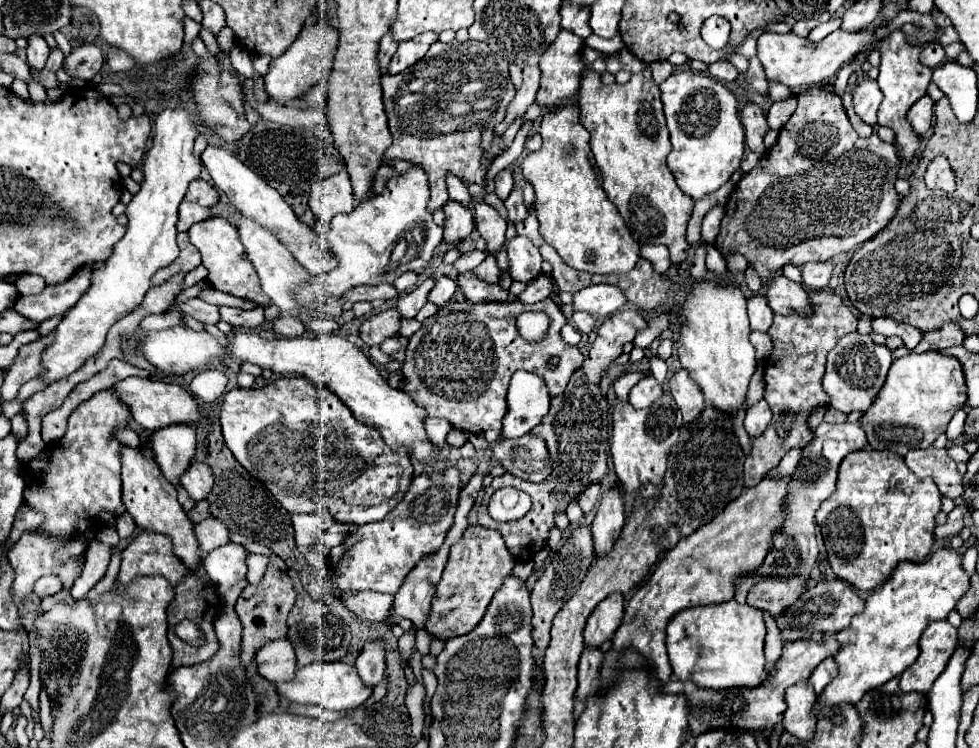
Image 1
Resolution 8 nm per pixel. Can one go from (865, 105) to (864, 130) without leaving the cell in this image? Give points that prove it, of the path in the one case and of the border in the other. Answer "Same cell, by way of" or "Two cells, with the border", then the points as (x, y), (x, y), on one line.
Two cells, with the border (853, 106), (855, 108), (856, 114), (858, 114), (858, 116), (864, 122), (866, 122), (866, 124), (869, 124), (871, 127), (875, 128)

